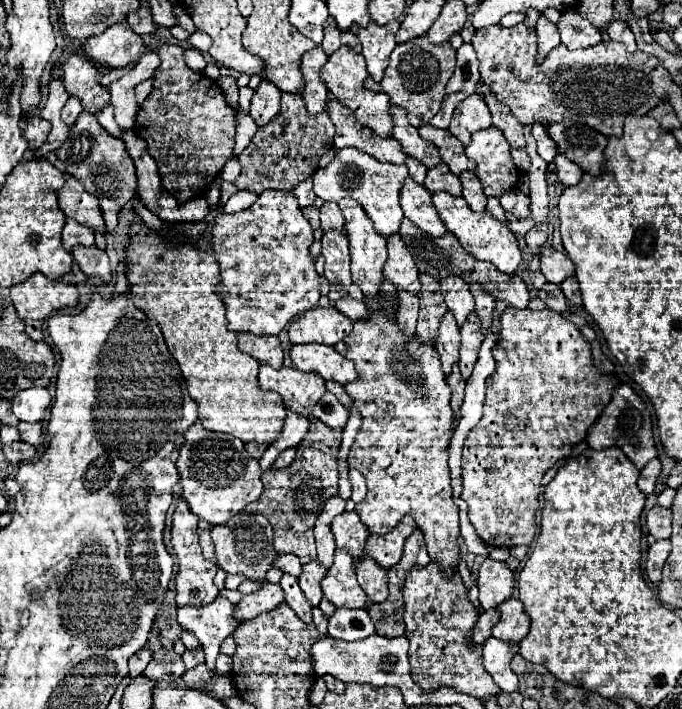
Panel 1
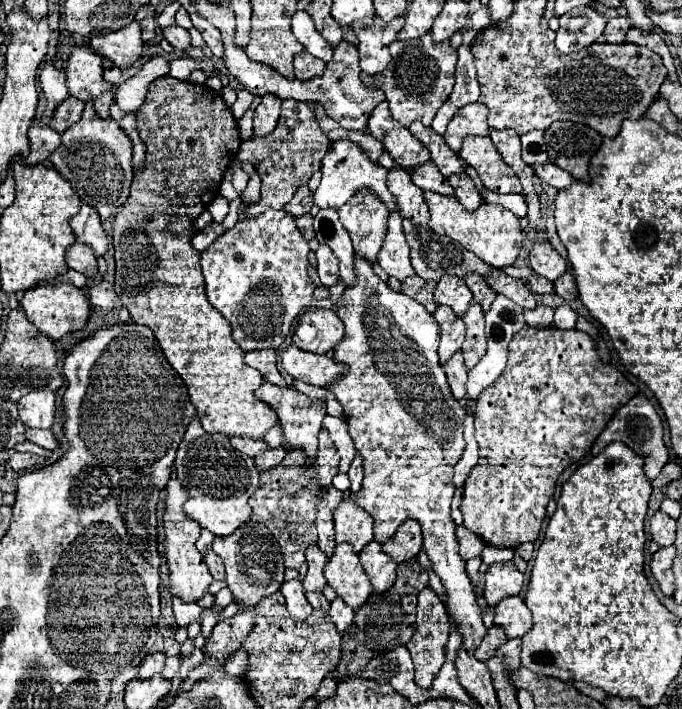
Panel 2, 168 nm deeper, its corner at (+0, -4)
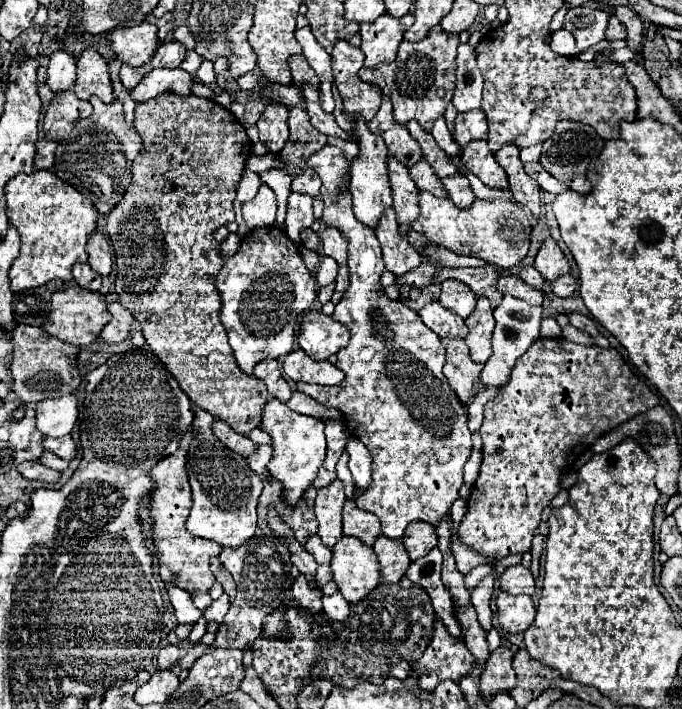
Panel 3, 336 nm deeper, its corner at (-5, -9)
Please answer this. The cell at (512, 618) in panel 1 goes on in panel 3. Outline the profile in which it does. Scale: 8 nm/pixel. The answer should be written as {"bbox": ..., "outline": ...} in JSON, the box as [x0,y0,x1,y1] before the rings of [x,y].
{"bbox":[498,594,534,634],"outline":[[[498,594],[498,622],[506,634],[522,634],[534,622],[534,604],[530,596]]]}

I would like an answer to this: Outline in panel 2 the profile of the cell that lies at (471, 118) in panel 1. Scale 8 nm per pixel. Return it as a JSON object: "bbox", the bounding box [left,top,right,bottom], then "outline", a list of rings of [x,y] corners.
{"bbox":[445,103,489,153],"outline":[[[469,103],[461,107],[453,119],[447,125],[445,131],[445,141],[447,145],[457,153],[461,149],[461,141],[467,135],[489,135],[489,125],[487,125],[487,109],[481,103]]]}

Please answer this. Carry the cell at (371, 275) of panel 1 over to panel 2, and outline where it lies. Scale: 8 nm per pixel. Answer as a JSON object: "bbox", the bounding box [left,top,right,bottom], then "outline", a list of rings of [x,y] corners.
{"bbox":[339,189,389,263],"outline":[[[361,189],[357,197],[351,197],[339,209],[339,217],[353,239],[355,253],[375,263],[381,241],[385,239],[385,223],[389,217],[385,203],[373,191]]]}

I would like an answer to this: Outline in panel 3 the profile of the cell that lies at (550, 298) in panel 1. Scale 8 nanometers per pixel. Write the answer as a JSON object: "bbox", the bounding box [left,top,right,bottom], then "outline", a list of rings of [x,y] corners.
{"bbox":[518,266,546,290],"outline":[[[534,266],[522,268],[518,276],[520,276],[524,282],[528,282],[528,286],[534,286],[536,290],[544,290],[544,286],[546,286],[546,280],[542,278],[542,274],[540,274]]]}

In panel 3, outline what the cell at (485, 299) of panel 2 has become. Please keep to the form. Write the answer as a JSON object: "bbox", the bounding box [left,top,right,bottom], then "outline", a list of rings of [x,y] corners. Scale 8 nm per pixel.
{"bbox":[435,266,502,306],"outline":[[[492,266],[484,268],[443,268],[436,276],[435,283],[441,284],[444,280],[454,278],[462,280],[476,296],[486,296],[494,306],[502,302],[502,294],[496,290],[498,274]]]}

